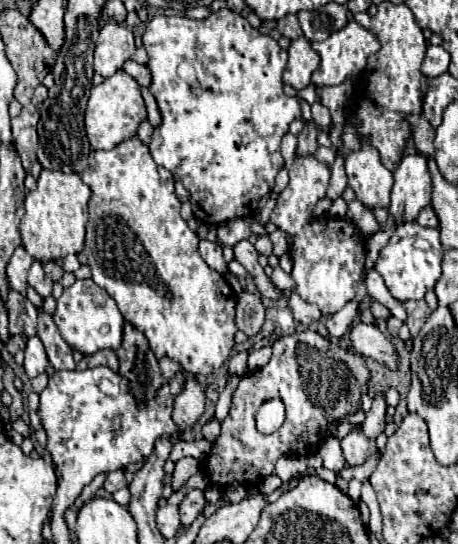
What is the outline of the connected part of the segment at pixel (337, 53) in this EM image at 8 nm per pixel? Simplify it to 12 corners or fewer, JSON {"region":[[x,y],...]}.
{"region":[[351,20],[313,42],[321,66],[313,84],[357,78],[379,40]]}

